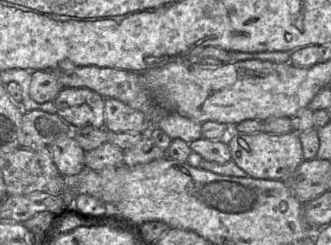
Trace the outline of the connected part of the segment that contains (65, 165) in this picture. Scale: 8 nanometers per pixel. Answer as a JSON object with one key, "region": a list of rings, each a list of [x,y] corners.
{"region":[[[72,134],[59,135],[49,148],[62,176],[77,175],[85,167],[85,151]]]}

